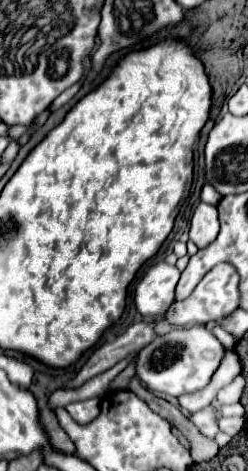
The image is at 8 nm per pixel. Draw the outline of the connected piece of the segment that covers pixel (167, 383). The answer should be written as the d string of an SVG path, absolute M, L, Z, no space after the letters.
M197 325L187 331L171 331L167 335L155 337L153 343L145 345L139 351L139 357L135 361L135 375L149 391L177 397L203 389L219 367L223 353L225 349L205 325Z

